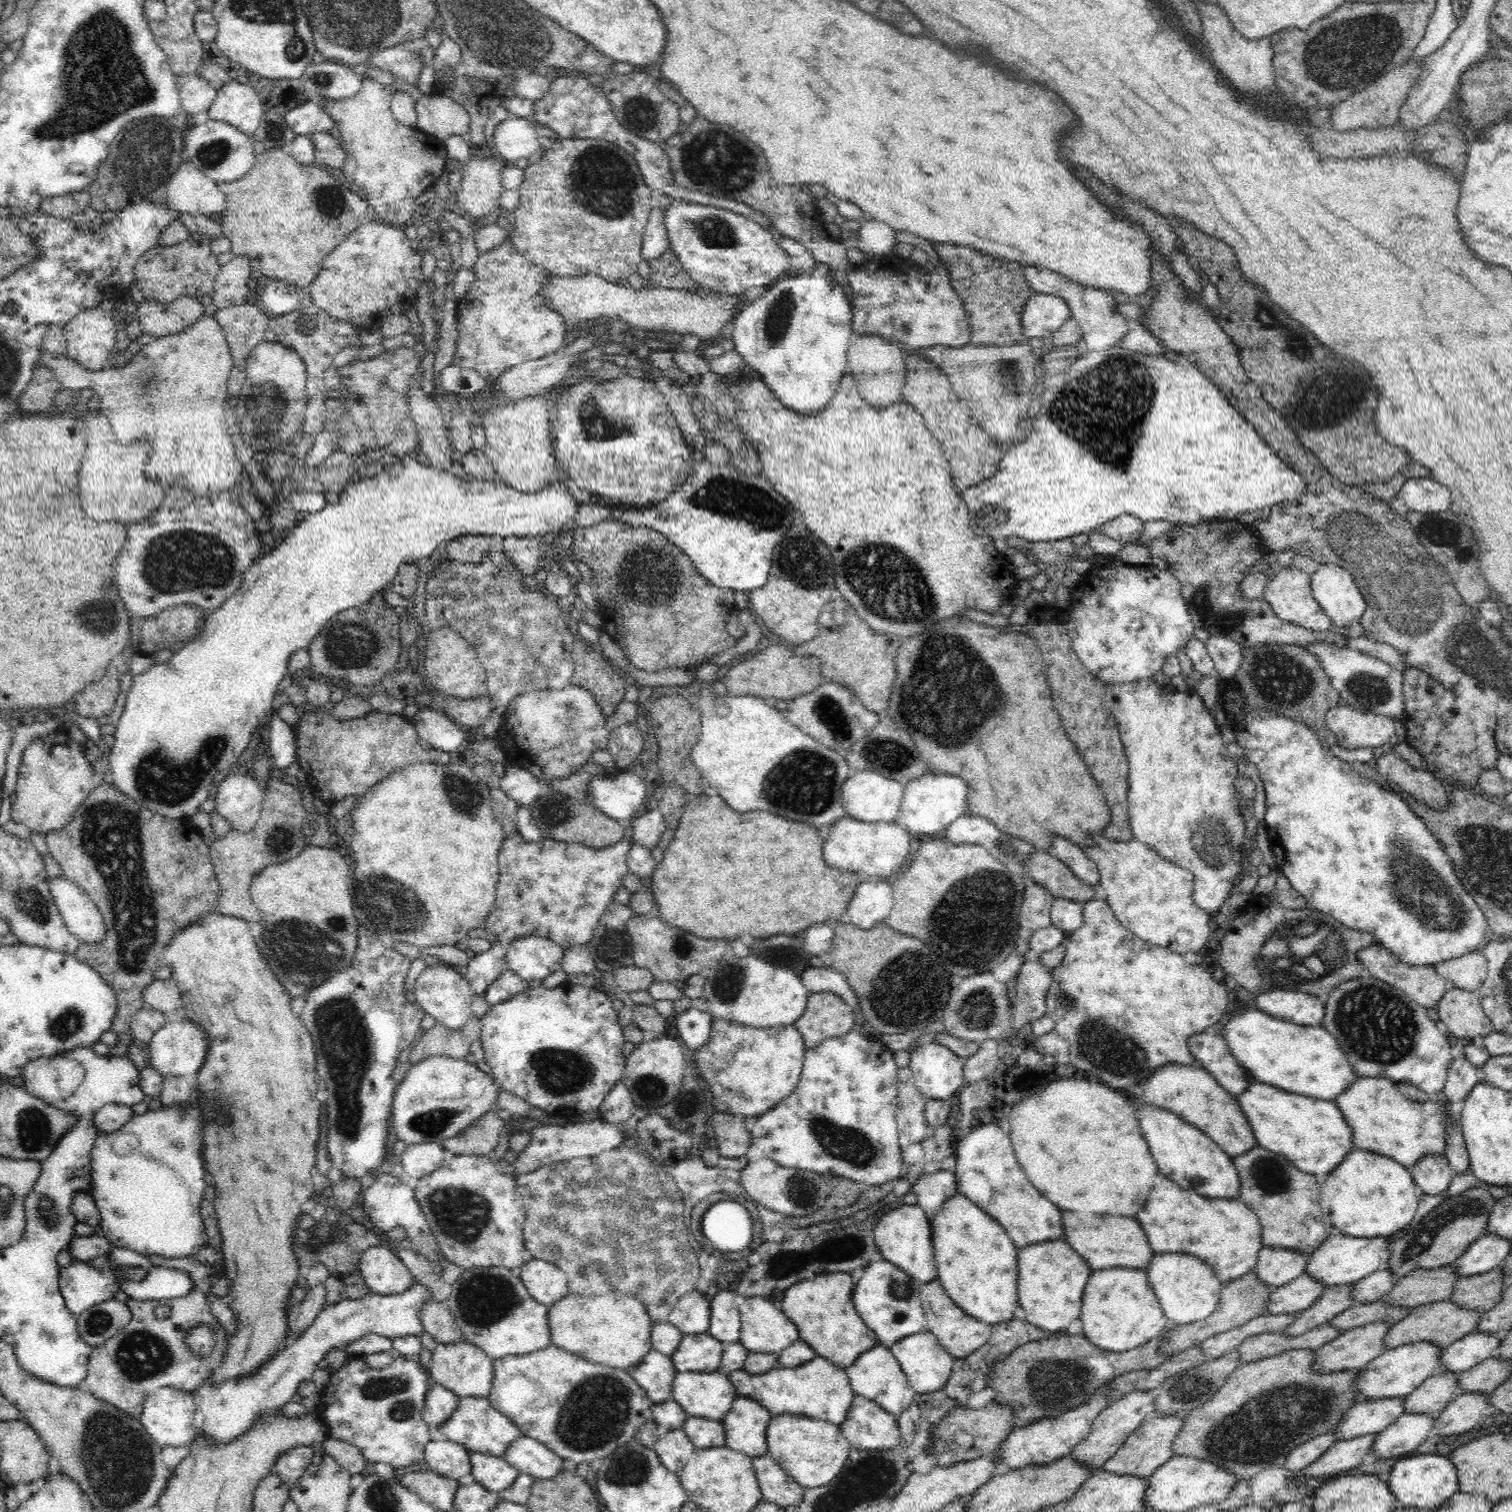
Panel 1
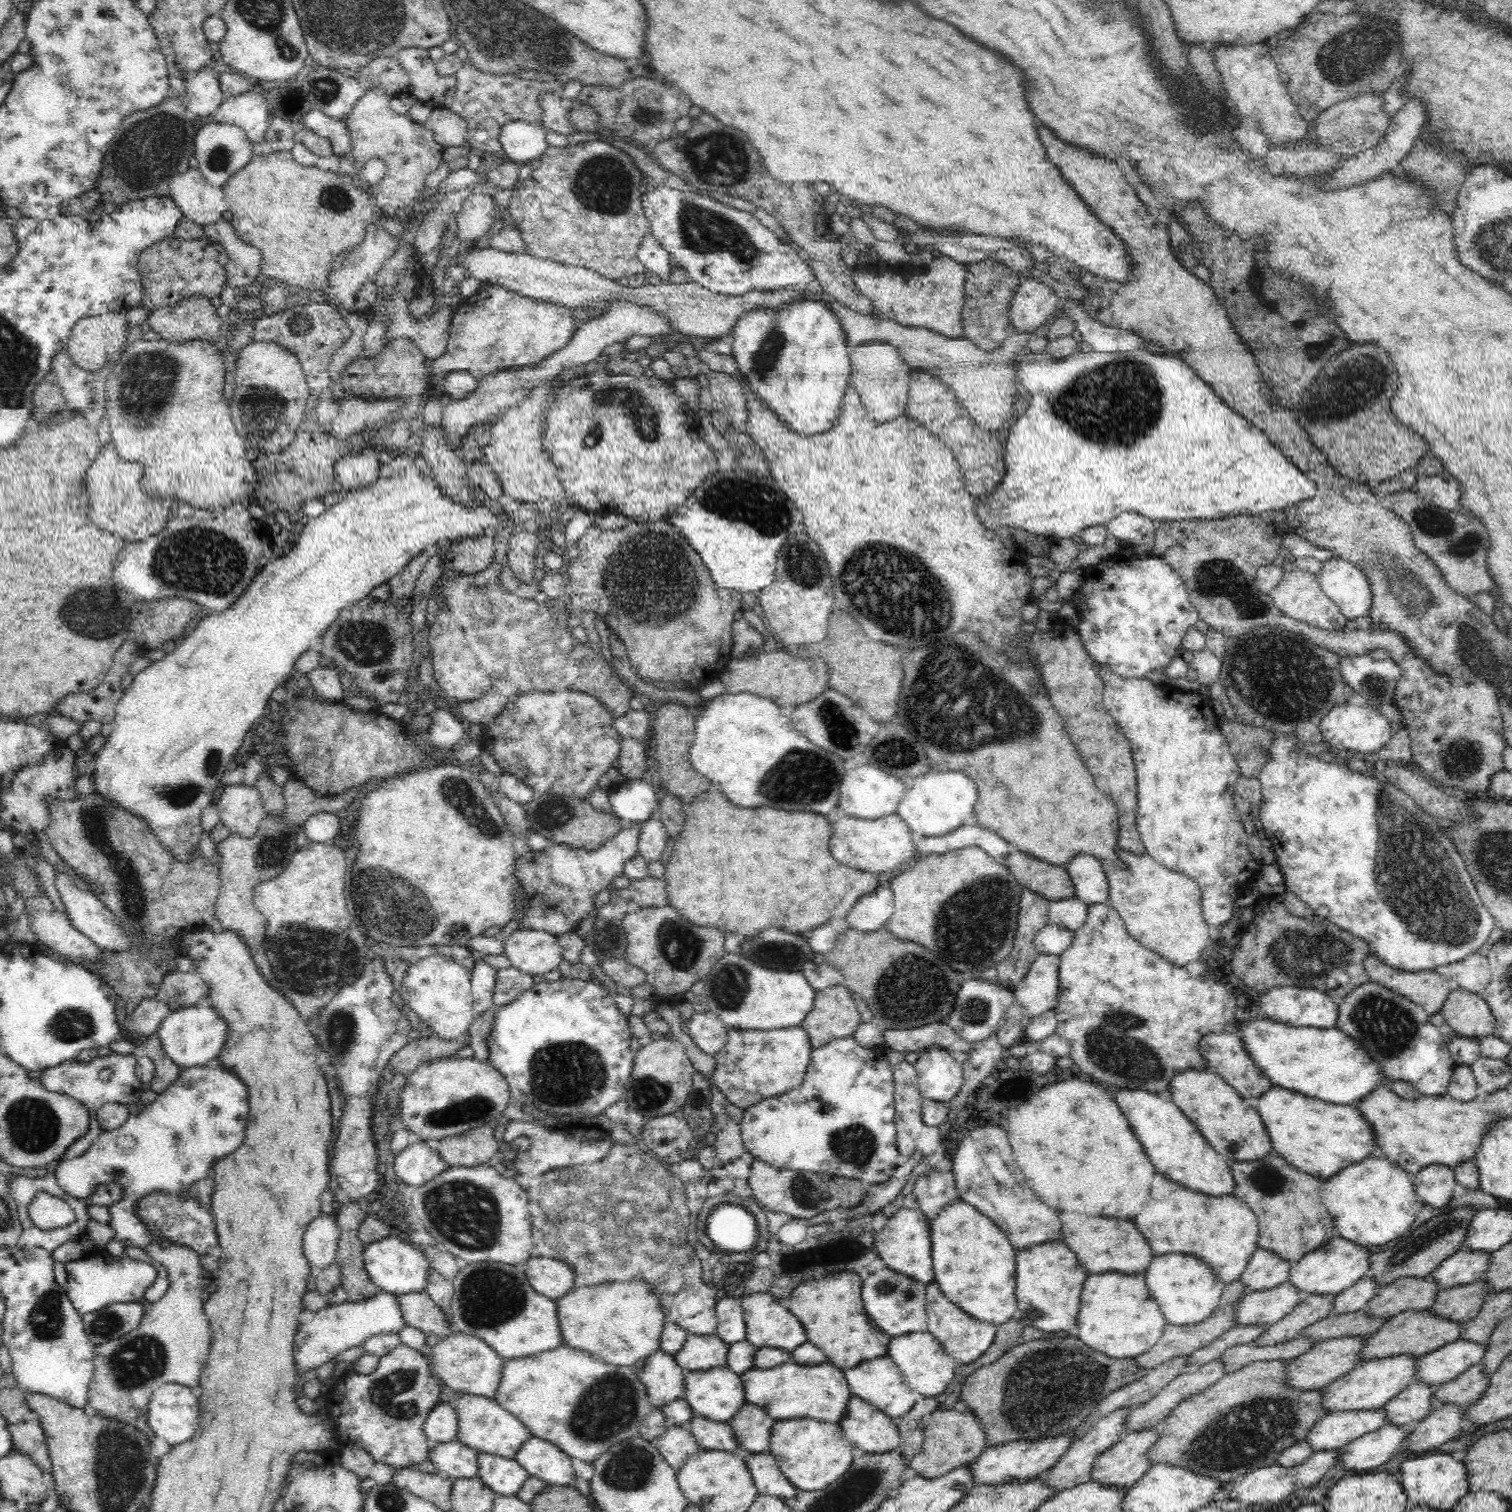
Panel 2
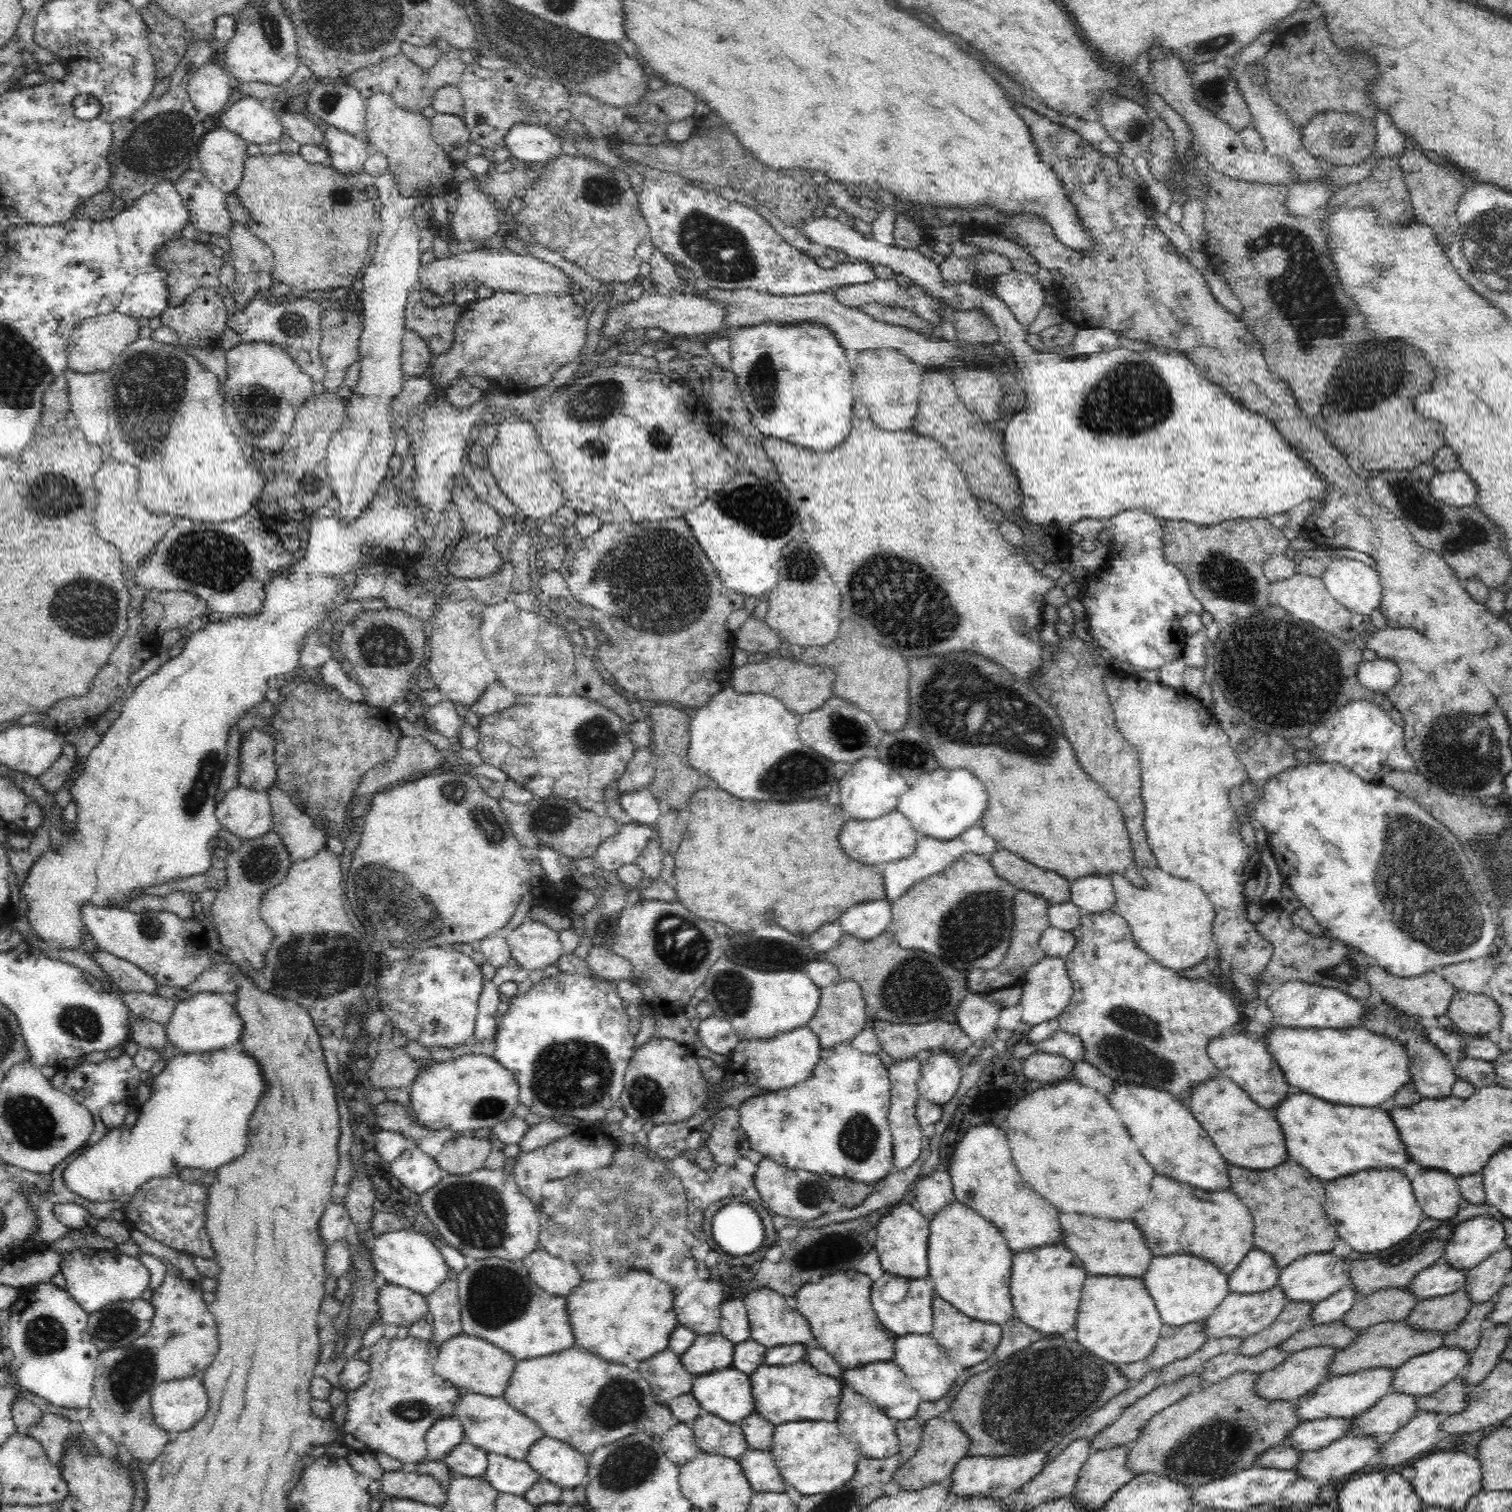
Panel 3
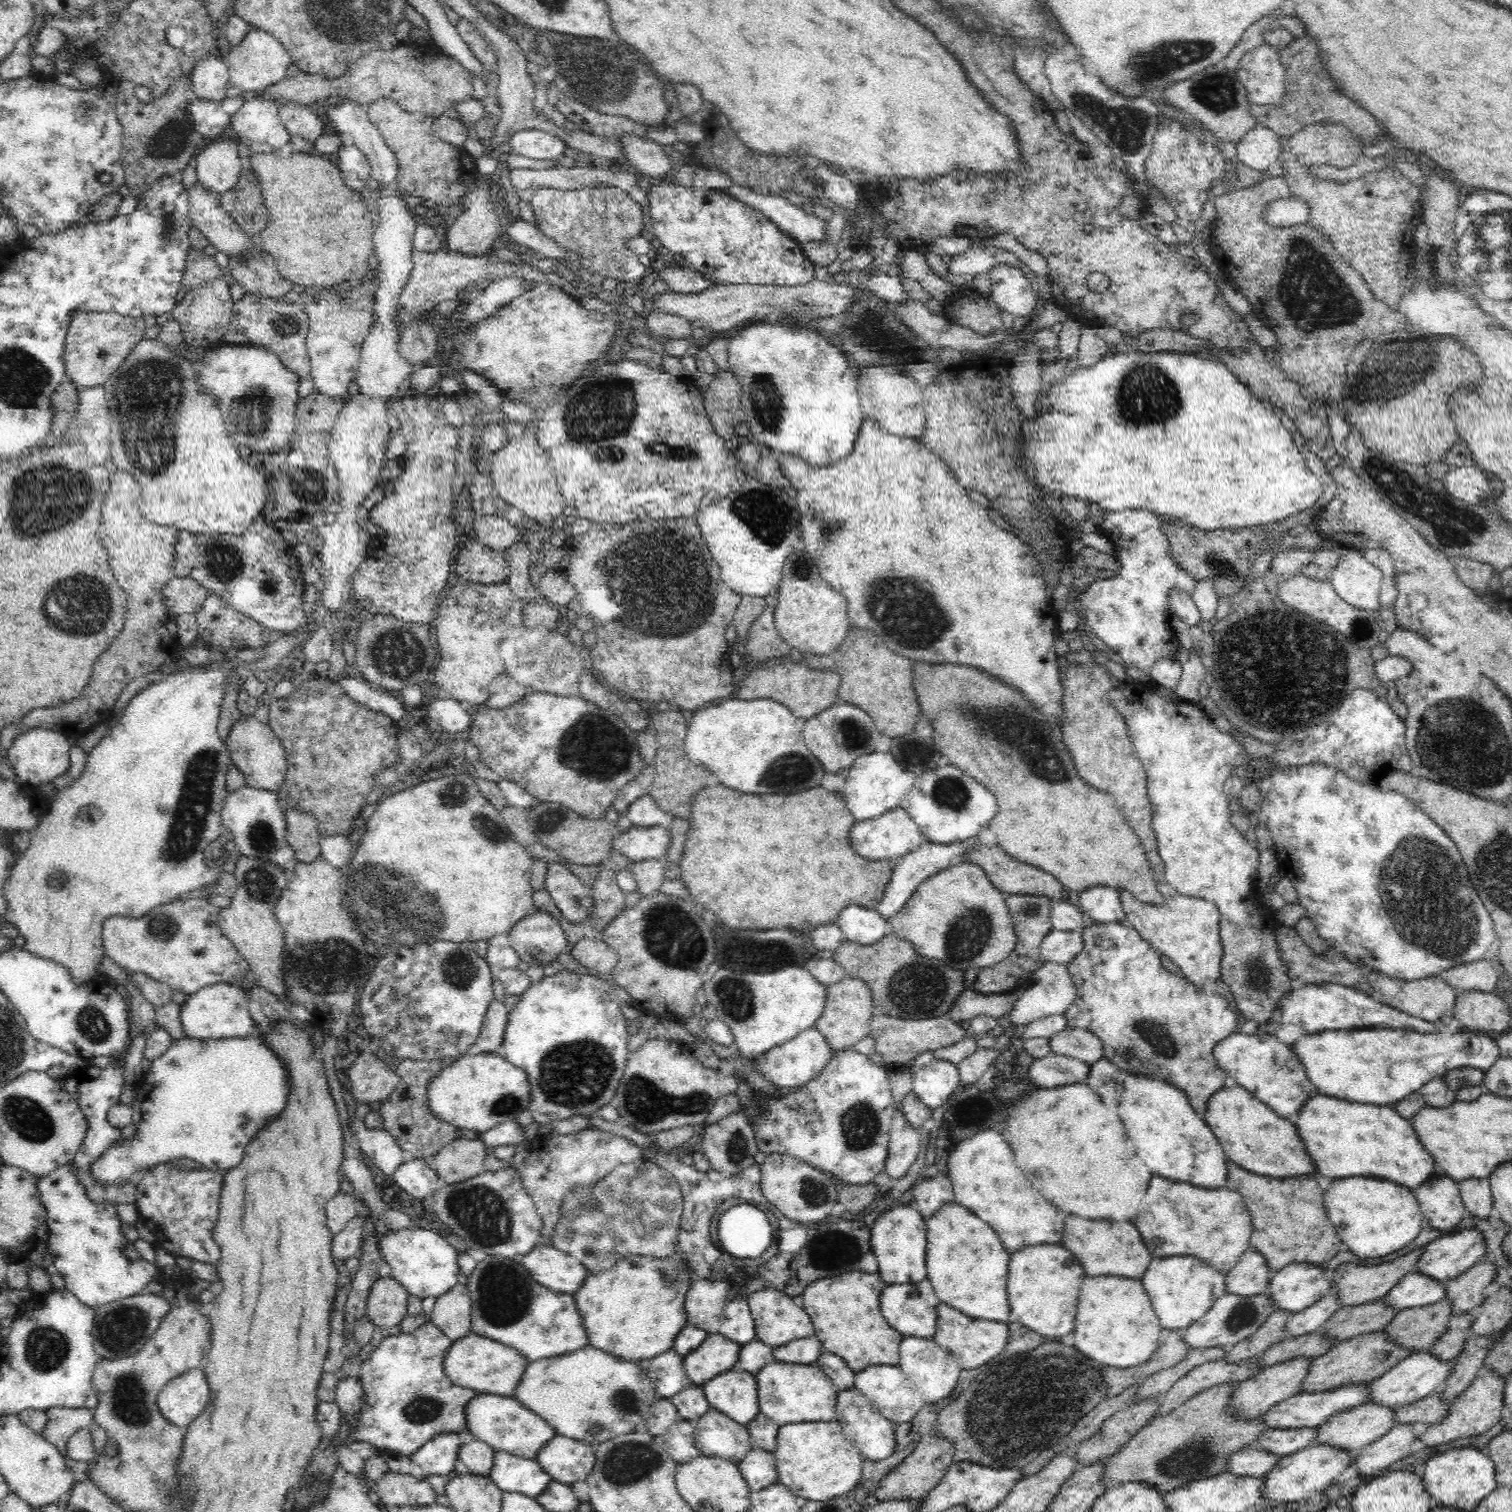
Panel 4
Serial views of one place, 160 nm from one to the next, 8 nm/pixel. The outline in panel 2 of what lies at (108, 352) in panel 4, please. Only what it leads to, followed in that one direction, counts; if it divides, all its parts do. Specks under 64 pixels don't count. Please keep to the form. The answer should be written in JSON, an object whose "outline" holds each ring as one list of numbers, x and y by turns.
{"outline":[[118,312,87,316,86,318,77,320,66,341,65,349,68,351,68,355,70,355,72,361,74,361,74,364,88,372,95,373,108,360,115,358,120,348,126,346,127,324,125,315]]}

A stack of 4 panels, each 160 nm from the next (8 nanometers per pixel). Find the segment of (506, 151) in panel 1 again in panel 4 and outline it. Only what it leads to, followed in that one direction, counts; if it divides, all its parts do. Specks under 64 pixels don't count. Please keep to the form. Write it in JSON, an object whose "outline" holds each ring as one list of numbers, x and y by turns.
{"outline":[[539,128,512,133,509,146,512,152,534,160,555,160,567,147,555,134]]}

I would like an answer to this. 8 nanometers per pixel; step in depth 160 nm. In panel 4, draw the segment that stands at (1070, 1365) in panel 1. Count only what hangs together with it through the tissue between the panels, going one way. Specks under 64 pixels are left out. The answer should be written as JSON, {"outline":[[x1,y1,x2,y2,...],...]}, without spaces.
{"outline":[[1047,1340,1030,1352,1010,1356,1000,1364,992,1364,986,1372,980,1372,948,1408,940,1410,934,1431,954,1443,953,1462,967,1460,990,1468,1022,1468,1070,1434,1078,1420,1105,1399,1105,1367,1080,1354,1074,1346,1066,1346,1060,1340]]}

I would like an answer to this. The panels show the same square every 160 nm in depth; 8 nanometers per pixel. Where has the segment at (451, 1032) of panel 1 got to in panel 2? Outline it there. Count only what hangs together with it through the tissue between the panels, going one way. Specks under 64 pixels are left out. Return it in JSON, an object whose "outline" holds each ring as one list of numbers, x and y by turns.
{"outline":[[434,1032,420,1036,419,1039,408,1041,402,1050,398,1050,390,1064,394,1073,407,1077,417,1066,432,1059,439,1059,443,1056,452,1057,460,1048,468,1046,470,1039,468,1032,457,1039,442,1039]]}

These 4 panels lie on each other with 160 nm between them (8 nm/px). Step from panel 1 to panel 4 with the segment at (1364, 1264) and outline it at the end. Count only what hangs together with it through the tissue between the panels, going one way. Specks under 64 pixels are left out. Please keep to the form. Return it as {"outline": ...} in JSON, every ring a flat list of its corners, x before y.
{"outline":[[1303,1262,1273,1272,1266,1292,1272,1295,1277,1307,1295,1313,1312,1306,1328,1292,1333,1292,1333,1288,1321,1265]]}

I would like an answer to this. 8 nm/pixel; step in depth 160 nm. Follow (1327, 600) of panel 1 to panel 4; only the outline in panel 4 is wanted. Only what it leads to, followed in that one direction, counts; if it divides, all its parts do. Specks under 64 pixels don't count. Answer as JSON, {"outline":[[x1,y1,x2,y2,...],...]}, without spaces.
{"outline":[[1348,550,1340,555,1336,568,1329,571,1336,594,1352,606,1378,613,1382,570,1370,563,1360,550]]}

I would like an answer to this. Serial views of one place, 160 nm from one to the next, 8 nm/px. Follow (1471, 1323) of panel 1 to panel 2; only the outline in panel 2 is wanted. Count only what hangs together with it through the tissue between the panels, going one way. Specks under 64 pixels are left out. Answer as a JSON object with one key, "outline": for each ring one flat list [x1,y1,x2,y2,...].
{"outline":[[1406,1309,1387,1319,1376,1334,1367,1337,1364,1348,1362,1348,1361,1361,1363,1363,1388,1356,1398,1356,1398,1354,1422,1357,1444,1345,1457,1341,1460,1339,1460,1332,1462,1332,1460,1323,1440,1317,1440,1315,1434,1315,1430,1309]]}

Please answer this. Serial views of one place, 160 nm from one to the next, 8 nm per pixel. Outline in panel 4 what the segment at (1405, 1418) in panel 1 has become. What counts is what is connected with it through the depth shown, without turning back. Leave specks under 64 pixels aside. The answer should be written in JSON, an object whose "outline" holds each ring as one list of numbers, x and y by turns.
{"outline":[[1327,1444,1302,1448,1294,1454,1281,1457,1278,1464,1264,1475,1266,1477,1264,1496,1268,1500,1278,1500,1278,1502,1288,1502,1289,1500,1292,1504,1294,1500,1302,1500,1309,1495,1323,1494,1332,1488,1332,1480,1352,1465,1352,1460,1348,1451]]}

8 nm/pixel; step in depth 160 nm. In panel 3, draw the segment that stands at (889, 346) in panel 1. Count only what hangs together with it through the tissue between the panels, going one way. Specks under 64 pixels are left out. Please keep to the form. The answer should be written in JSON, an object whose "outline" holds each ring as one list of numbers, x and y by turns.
{"outline":[[893,348,859,351,855,362,853,392,864,400,864,406,868,406,874,423,879,428,892,432,912,429,918,415,923,374,935,368,914,364,904,352]]}

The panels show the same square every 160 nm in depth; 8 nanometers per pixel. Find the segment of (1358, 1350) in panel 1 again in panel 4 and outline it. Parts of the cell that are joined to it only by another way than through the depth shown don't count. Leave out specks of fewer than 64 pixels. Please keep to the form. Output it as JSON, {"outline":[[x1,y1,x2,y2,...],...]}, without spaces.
{"outline":[[1292,1357,1292,1360,1264,1367,1258,1375,1238,1384,1232,1399,1230,1399,1229,1414,1235,1418,1256,1420,1256,1418,1264,1416,1265,1412,1268,1412,1272,1406,1276,1406,1282,1400,1298,1395,1303,1390,1303,1383,1312,1362,1310,1357]]}

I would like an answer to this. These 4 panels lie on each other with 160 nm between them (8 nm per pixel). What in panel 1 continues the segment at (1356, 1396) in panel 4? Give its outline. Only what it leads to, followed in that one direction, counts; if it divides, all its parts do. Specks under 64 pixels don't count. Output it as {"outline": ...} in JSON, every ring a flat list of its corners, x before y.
{"outline":[[1416,1341,1396,1348,1387,1349,1381,1356,1372,1360,1368,1367,1359,1372,1357,1392,1360,1399,1382,1399,1406,1397,1415,1392,1427,1379,1443,1368,1441,1358,1444,1349,1432,1341]]}

